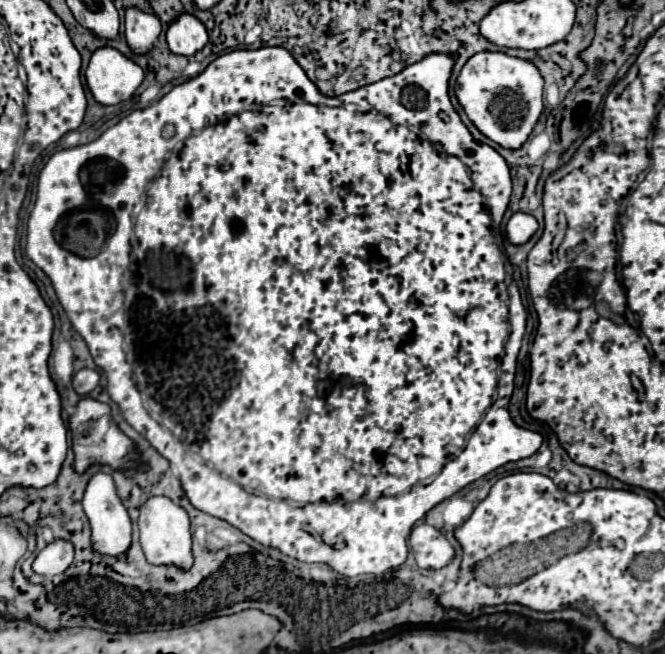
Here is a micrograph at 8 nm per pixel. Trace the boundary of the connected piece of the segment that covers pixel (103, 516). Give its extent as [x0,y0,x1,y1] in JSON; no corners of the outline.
[82,472,132,558]

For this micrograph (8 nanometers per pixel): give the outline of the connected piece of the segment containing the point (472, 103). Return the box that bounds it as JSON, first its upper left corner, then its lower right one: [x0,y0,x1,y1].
[454,52,544,150]

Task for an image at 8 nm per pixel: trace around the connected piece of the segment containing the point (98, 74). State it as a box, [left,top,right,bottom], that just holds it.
[86,46,142,106]

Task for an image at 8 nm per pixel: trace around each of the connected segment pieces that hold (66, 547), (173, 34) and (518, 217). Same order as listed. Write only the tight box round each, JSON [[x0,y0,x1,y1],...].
[[32,540,74,576],[166,14,208,56],[506,214,538,244]]

